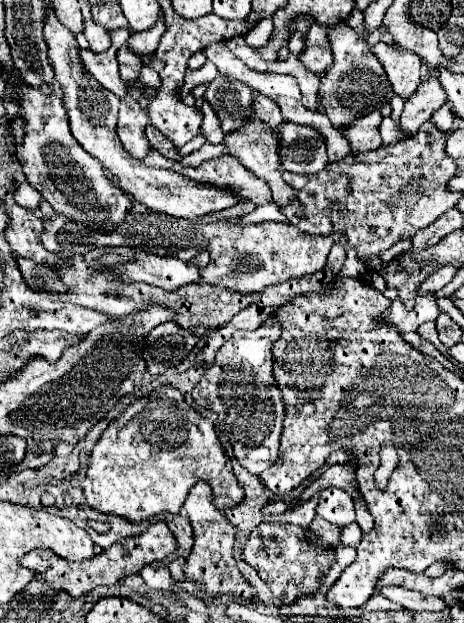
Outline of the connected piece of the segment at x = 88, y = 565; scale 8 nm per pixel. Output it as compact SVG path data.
M164 520L150 524L142 534L138 536L126 536L122 540L118 540L116 544L112 544L108 550L102 550L100 554L96 554L92 560L84 560L84 562L68 562L60 556L56 556L54 552L48 552L46 548L38 548L38 550L30 550L20 564L34 570L36 576L44 578L48 582L50 588L54 590L66 590L70 596L78 598L90 590L94 590L100 584L114 584L118 580L122 580L124 576L136 574L140 572L146 564L150 562L160 562L164 560L168 554L172 554L176 550L176 540L170 532L170 528L166 526Z

